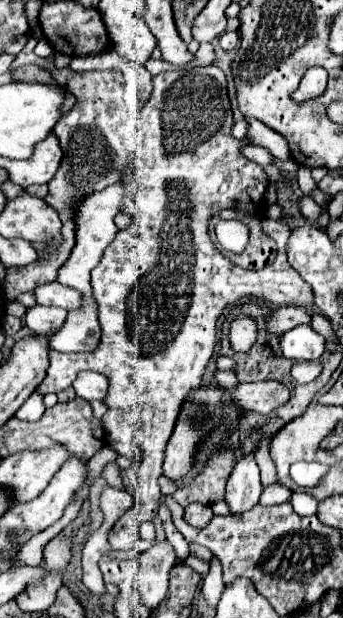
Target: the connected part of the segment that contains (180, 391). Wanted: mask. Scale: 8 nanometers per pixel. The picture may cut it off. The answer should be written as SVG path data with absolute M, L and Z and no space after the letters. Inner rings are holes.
M196 66L196 68L188 68L188 70L170 70L170 72L160 72L152 78L152 94L148 98L148 102L144 104L142 112L140 112L140 118L138 118L138 150L132 158L132 164L128 164L124 170L122 170L122 180L120 184L124 186L124 202L122 202L122 212L130 216L130 226L122 232L118 232L114 236L114 240L106 246L104 254L102 254L102 260L100 264L92 270L92 296L98 304L98 322L100 322L100 328L102 328L102 340L100 344L96 346L96 350L92 352L80 352L80 354L58 354L58 352L52 352L50 354L50 368L48 368L48 374L44 378L44 382L36 388L40 394L48 394L48 392L58 392L58 390L64 390L68 388L76 374L82 372L82 370L94 370L94 372L100 372L104 376L108 376L110 380L110 390L104 398L104 404L106 408L116 408L124 414L126 420L134 420L134 422L140 422L138 430L140 430L140 442L136 442L140 448L142 448L142 462L138 468L134 468L134 484L136 484L136 492L134 492L134 500L136 500L136 506L132 506L110 530L108 534L108 542L114 550L132 550L136 546L142 544L140 540L140 534L138 534L138 528L142 522L146 520L154 520L154 516L158 514L158 496L160 496L160 486L158 486L158 476L162 474L162 462L164 462L164 454L166 454L166 444L174 432L174 426L176 426L176 420L178 420L178 414L182 410L182 404L184 400L190 396L190 392L194 392L196 388L200 388L200 382L202 382L202 374L214 354L214 346L216 346L216 322L218 318L222 316L222 312L228 308L228 306L234 306L238 302L244 302L244 300L264 300L268 304L294 304L294 306L312 306L314 304L314 294L312 294L312 288L306 280L302 280L302 276L288 264L286 260L286 224L284 222L278 222L278 220L272 220L264 214L264 194L266 194L266 188L268 188L268 174L264 172L262 166L258 166L256 162L248 160L244 154L242 154L242 148L244 146L250 146L252 142L248 138L242 138L242 140L236 140L232 136L232 126L234 126L234 114L232 114L232 108L230 108L230 98L228 98L228 88L226 88L226 76L220 68L216 66ZM198 208L208 208L208 216L192 216L194 210ZM222 210L236 210L236 212L246 212L250 216L258 216L260 224L262 224L262 230L276 242L278 246L278 252L276 252L276 260L262 268L262 270L246 270L246 268L238 268L236 264L232 264L228 258L224 258L216 246L212 244L210 240L210 234L208 234L208 226L214 218L214 214L222 212Z

